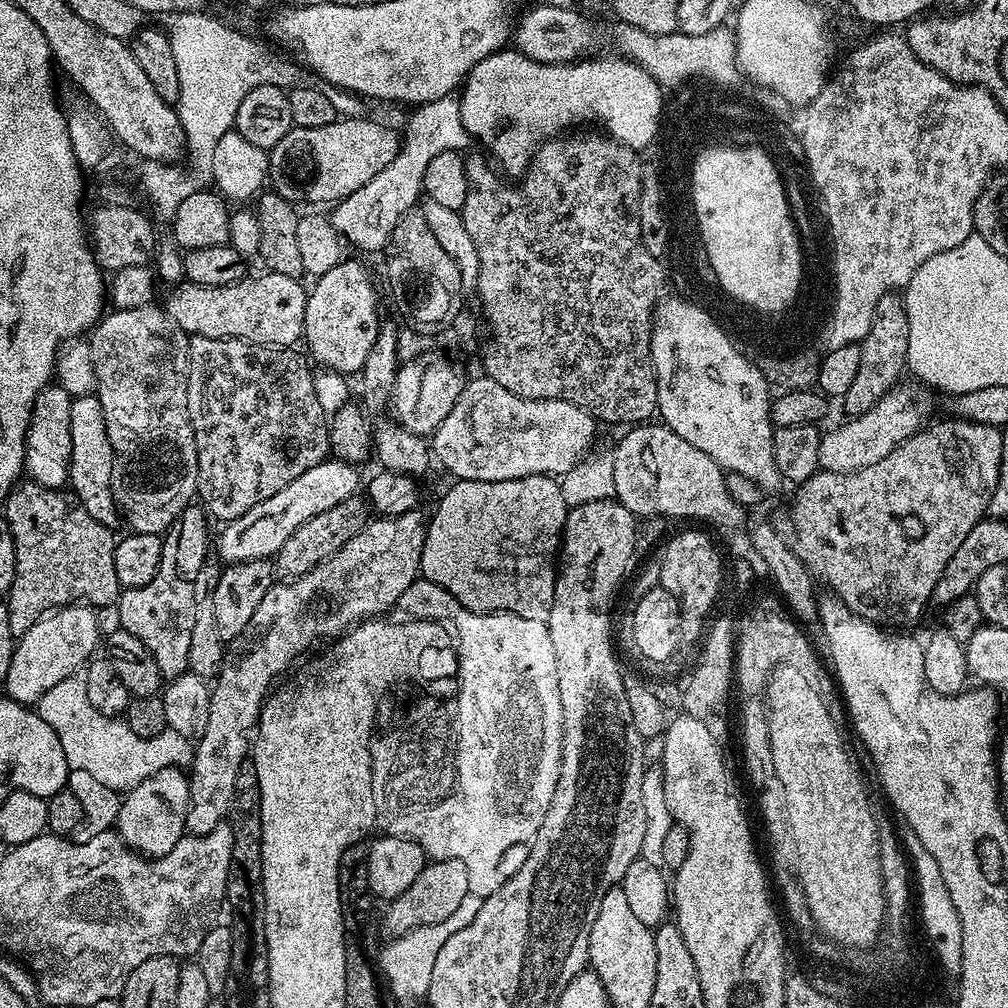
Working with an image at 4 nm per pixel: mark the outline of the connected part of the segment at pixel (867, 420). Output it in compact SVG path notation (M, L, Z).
M904 382L891 388L874 407L866 410L866 414L853 416L844 422L848 424L840 424L829 432L825 431L818 446L820 468L826 472L846 474L863 470L866 466L874 466L874 462L882 462L882 458L886 458L890 450L902 446L902 442L921 431L929 419L927 416L932 412L932 404L928 401L930 392L927 387L912 383Z

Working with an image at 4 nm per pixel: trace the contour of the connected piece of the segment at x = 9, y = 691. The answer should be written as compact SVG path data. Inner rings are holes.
M77 602L47 613L15 641L10 670L2 682L3 691L14 702L35 705L46 690L81 671L93 659L95 652L92 651L98 648L101 640L97 613L91 607Z

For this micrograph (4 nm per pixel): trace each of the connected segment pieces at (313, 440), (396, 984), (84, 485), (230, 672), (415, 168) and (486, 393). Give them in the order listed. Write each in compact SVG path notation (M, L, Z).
M194 336L189 339L186 402L188 403L188 423L192 425L196 443L196 461L198 462L196 496L209 517L217 516L220 522L236 520L242 514L246 514L246 510L258 506L258 502L266 502L266 498L274 498L274 494L278 494L278 490L286 490L286 486L290 486L290 482L294 482L294 478L298 478L298 474L306 474L306 470L329 459L326 413L318 402L318 394L314 394L313 369L308 369L309 361L303 355L301 356L296 353L296 350L270 348L267 344L248 344L245 340L219 340L205 336Z
M469 893L462 898L461 905L445 921L416 927L407 934L395 937L388 942L390 944L383 950L380 964L396 997L410 1000L418 997L421 999L427 995L434 960L442 948L442 943L446 942L452 933L457 933L463 926L468 926L474 920L475 914L481 909L481 902L481 897Z
M95 394L77 396L70 406L70 466L68 484L81 508L98 522L112 526L118 520L112 496L112 447L106 434L106 418Z
M420 510L369 519L362 531L350 538L350 542L346 542L346 546L342 546L338 554L318 562L314 570L302 574L296 580L273 583L266 598L262 598L262 603L258 605L258 610L254 610L246 630L242 630L242 634L238 634L238 638L234 638L227 645L224 663L220 665L219 673L214 680L210 698L210 718L206 722L203 736L195 741L190 761L190 798L184 826L191 835L201 836L214 830L214 826L225 823L228 807L232 805L234 798L234 778L238 774L240 764L249 755L250 737L260 720L260 707L264 705L264 698L273 687L272 679L280 675L283 677L301 659L299 656L311 644L316 644L319 640L335 641L357 624L383 617L387 608L395 609L398 598L402 598L406 586L413 584L420 576L425 531L426 516L423 516Z
M455 95L443 96L419 105L408 120L408 129L403 129L399 154L394 156L385 169L339 201L330 214L332 225L348 243L366 252L381 253L388 244L398 220L411 211L422 196L424 171L430 166L430 158L443 152L460 152L470 143L468 131L460 117L460 101Z
M480 374L477 380L469 379L450 414L430 437L430 452L440 459L440 464L456 480L477 480L478 482L506 482L527 476L563 477L575 464L589 455L588 447L596 436L598 421L586 410L565 400L527 400L506 386L498 386L487 374Z

